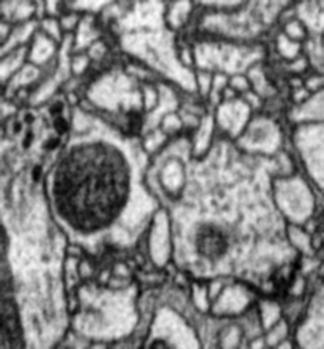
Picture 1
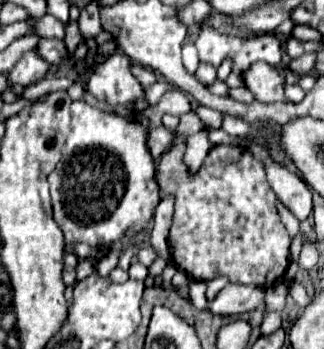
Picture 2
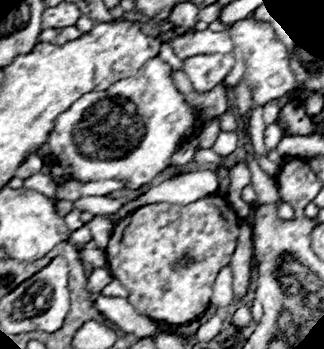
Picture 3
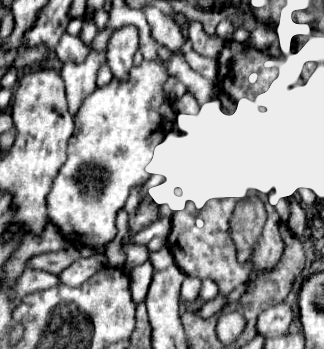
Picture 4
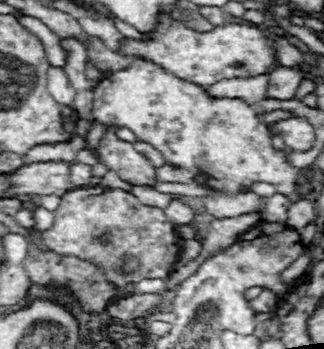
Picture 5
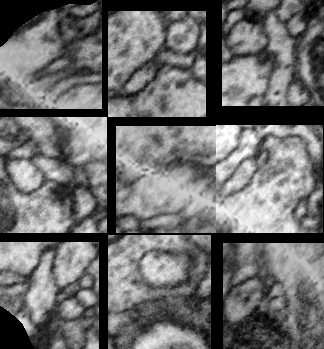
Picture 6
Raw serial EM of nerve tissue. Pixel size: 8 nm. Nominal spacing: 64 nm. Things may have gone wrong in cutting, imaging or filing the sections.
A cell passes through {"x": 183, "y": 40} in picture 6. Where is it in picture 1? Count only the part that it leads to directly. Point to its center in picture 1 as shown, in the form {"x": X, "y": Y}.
{"x": 41, "y": 49}

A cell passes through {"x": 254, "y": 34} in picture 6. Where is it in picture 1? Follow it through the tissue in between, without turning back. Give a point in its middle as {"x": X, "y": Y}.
{"x": 118, "y": 94}

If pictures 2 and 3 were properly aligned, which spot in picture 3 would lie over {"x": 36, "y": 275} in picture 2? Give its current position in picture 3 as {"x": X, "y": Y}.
{"x": 2, "y": 152}

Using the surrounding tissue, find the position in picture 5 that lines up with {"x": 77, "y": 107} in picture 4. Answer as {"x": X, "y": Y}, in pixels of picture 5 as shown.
{"x": 228, "y": 88}

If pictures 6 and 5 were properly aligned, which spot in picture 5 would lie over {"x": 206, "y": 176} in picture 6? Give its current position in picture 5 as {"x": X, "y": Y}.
{"x": 198, "y": 198}

